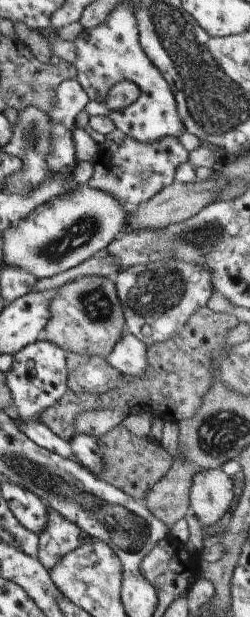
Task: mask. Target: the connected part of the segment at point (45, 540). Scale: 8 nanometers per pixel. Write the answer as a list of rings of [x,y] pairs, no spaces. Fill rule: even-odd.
[[[48,507],[47,530],[39,535],[38,560],[47,570],[54,568],[60,560],[81,544],[81,530],[70,524],[63,516]]]

